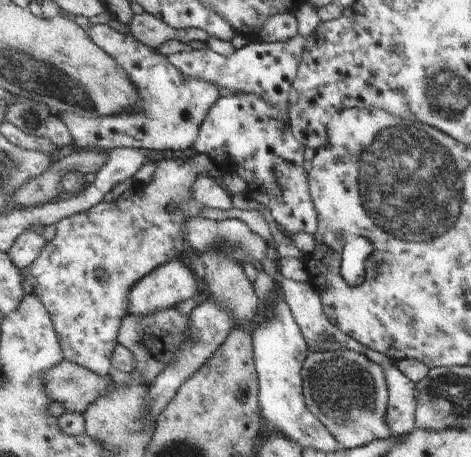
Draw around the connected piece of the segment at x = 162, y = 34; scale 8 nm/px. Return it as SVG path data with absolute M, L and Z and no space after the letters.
M144 11L140 15L136 15L131 24L130 32L135 38L143 42L151 48L159 48L167 42L178 40L179 42L191 42L191 40L199 40L206 42L207 34L197 28L176 29L169 26L165 20L153 16L153 14Z

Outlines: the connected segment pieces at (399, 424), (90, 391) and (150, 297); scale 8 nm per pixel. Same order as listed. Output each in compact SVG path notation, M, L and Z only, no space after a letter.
M362 345L357 348L357 351L371 362L375 362L379 368L383 368L388 396L385 426L389 428L391 435L409 434L415 429L414 416L418 401L415 383L396 369L396 366L391 366L389 359L377 351Z
M64 360L45 372L45 392L66 412L85 414L93 402L111 386L111 375L99 376L93 370Z
M175 258L145 276L129 292L129 315L149 316L159 310L175 308L177 304L195 299L197 280L193 272Z

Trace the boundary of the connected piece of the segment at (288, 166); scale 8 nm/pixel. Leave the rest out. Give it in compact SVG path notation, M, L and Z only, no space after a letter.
M235 92L235 95L220 97L211 104L203 117L195 142L193 152L205 154L225 172L237 174L245 182L246 190L243 196L254 202L259 202L271 214L271 219L284 236L292 236L298 232L313 234L316 228L316 212L311 204L307 188L307 172L303 170L304 146L299 144L287 124L288 112L281 116L275 108L269 108L259 96L253 92Z

